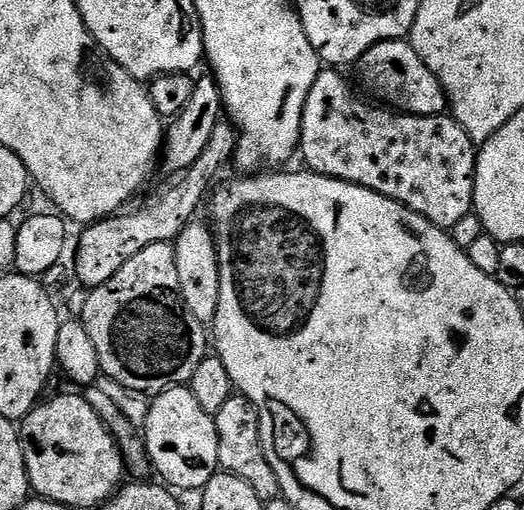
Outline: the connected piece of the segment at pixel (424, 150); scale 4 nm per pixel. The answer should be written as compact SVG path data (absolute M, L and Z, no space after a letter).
M336 69L321 70L310 89L310 97L306 97L298 151L301 156L304 154L308 162L305 163L307 170L318 175L328 175L332 179L357 183L374 193L390 197L414 213L426 217L436 227L451 229L458 221L473 214L478 151L464 124L456 122L447 114L409 115L371 102L363 103L352 96L347 81L340 75L343 74Z

